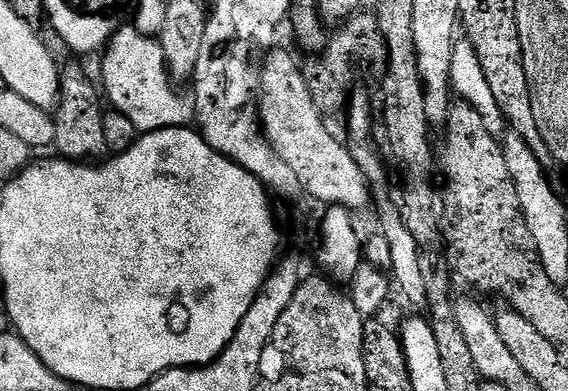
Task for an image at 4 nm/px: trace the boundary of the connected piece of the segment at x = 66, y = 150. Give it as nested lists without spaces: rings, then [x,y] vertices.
[[[68,63],[60,67],[60,101],[54,108],[56,121],[54,151],[61,159],[100,161],[109,154],[106,137],[102,130],[106,107],[102,102],[101,92],[96,83],[95,85],[92,84],[91,77],[78,64]]]

